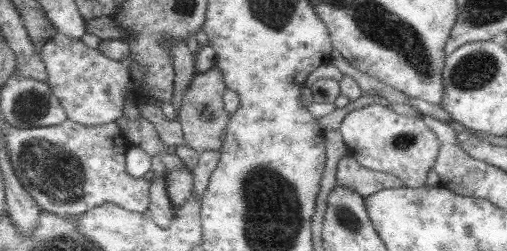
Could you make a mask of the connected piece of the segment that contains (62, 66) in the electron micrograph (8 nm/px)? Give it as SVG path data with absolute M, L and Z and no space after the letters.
M55 33L39 46L37 52L47 70L47 86L58 98L67 119L84 126L102 126L124 118L124 103L130 97L134 103L152 99L144 87L145 68L135 60L112 60L98 49L70 39L68 35Z

